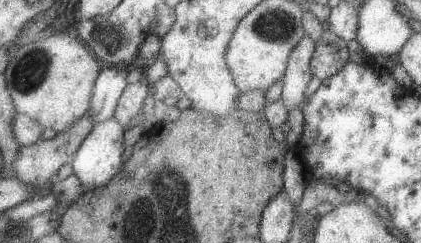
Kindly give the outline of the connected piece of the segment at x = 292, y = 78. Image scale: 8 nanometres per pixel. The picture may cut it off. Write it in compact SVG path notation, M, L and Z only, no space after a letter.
M308 35L295 50L295 54L291 56L289 70L284 78L285 84L282 94L289 112L293 112L299 106L303 108L306 104L305 92L307 92L315 74L313 72L313 60L315 60L317 49L318 42L315 42Z

